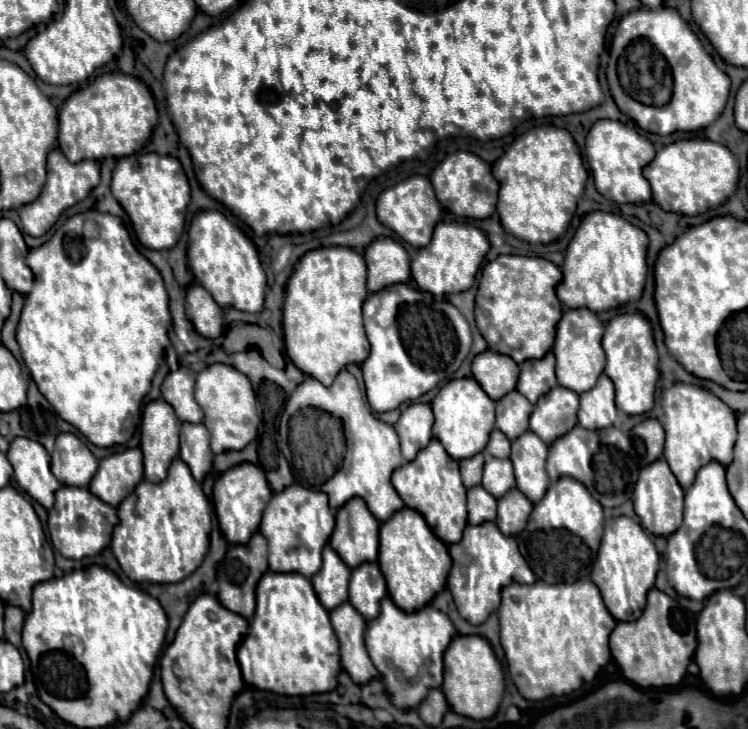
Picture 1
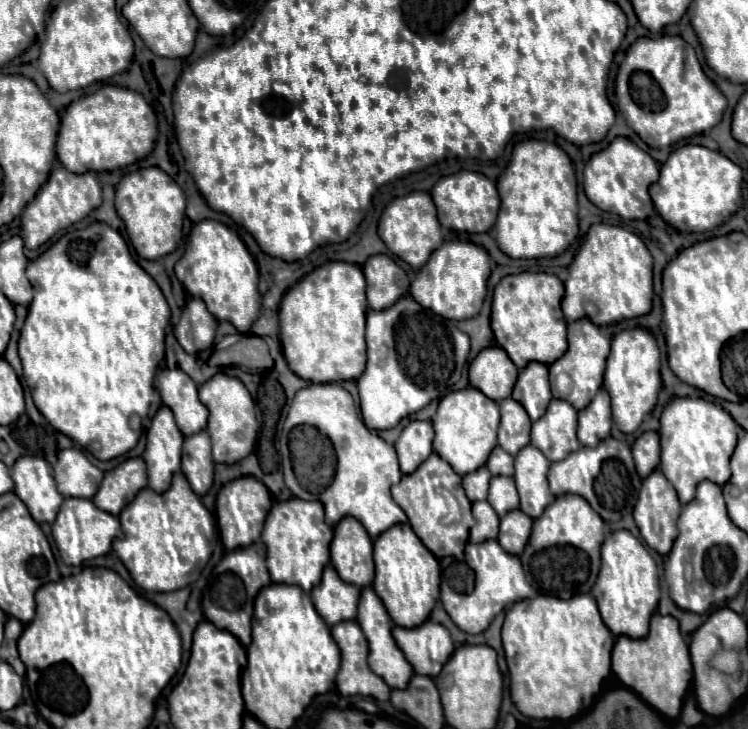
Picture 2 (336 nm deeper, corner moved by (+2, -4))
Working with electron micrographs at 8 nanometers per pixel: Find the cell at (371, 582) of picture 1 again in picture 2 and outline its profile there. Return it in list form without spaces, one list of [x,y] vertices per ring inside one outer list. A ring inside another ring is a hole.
[[[371,587],[361,589],[361,599],[359,599],[359,611],[357,611],[357,621],[361,629],[365,629],[365,637],[369,637],[369,665],[373,665],[373,671],[391,687],[391,689],[405,689],[409,677],[413,675],[413,669],[409,669],[409,663],[405,657],[401,657],[401,651],[397,645],[393,645],[393,637],[389,633],[391,629],[391,619],[381,605],[381,599],[377,593],[373,593]]]

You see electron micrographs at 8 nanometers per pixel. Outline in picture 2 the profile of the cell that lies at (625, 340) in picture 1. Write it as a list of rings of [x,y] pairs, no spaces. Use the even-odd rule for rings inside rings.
[[[641,327],[625,329],[611,341],[611,353],[607,357],[605,369],[605,389],[611,397],[613,409],[613,423],[623,433],[633,433],[643,417],[653,411],[657,403],[657,393],[661,389],[661,375],[659,375],[659,347],[655,337]]]

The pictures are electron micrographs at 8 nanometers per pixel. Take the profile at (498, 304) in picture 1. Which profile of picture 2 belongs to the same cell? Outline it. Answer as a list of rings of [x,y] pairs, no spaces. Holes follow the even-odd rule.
[[[519,273],[503,277],[491,303],[491,329],[499,347],[507,351],[511,361],[523,369],[529,361],[551,365],[565,353],[565,317],[561,313],[563,283],[549,273]]]

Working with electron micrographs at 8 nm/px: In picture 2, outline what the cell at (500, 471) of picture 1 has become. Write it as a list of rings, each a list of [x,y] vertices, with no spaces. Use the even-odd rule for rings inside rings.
[[[491,477],[487,501],[493,505],[493,509],[497,509],[497,515],[507,513],[509,509],[517,509],[519,501],[513,477]]]

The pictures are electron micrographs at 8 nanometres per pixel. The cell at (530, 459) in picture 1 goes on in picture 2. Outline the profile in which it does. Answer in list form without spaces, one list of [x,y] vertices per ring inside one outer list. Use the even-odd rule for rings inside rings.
[[[527,445],[515,455],[513,477],[521,499],[521,511],[529,513],[533,519],[537,519],[553,499],[547,485],[547,471],[549,461],[537,447]]]

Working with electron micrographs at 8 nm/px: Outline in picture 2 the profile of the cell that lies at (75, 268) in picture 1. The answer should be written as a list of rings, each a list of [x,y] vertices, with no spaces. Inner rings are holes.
[[[93,223],[85,229],[71,229],[67,231],[61,239],[57,239],[45,253],[41,253],[35,261],[31,261],[27,265],[27,277],[35,289],[35,297],[29,305],[29,313],[25,319],[25,325],[21,329],[21,337],[19,337],[19,357],[23,361],[23,375],[27,369],[27,377],[25,383],[33,395],[33,401],[37,405],[37,409],[43,413],[43,417],[63,435],[67,435],[69,439],[73,439],[79,447],[85,451],[89,451],[93,457],[101,459],[101,461],[109,461],[115,457],[125,455],[129,449],[133,449],[137,445],[139,435],[129,427],[129,415],[137,413],[141,417],[147,415],[149,411],[149,403],[151,403],[151,395],[153,395],[153,380],[156,369],[164,359],[165,353],[165,327],[169,325],[169,305],[159,289],[159,285],[153,281],[153,277],[149,273],[145,273],[135,259],[131,257],[125,239],[107,223]]]

